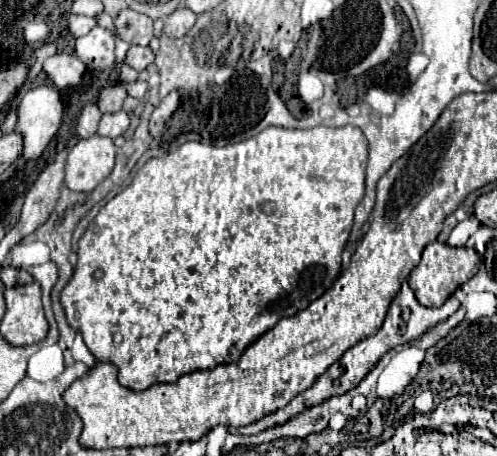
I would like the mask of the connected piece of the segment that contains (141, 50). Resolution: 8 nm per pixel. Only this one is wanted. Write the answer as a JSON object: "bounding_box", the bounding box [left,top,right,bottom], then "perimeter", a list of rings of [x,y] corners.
{"bounding_box":[125,45,153,71],"perimeter":[[[133,45],[125,57],[125,63],[131,65],[135,71],[143,71],[149,63],[153,63],[153,53],[149,47],[139,47],[139,45]]]}

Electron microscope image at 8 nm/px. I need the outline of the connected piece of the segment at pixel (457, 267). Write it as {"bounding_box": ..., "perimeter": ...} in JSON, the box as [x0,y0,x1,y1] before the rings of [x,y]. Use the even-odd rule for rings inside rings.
{"bounding_box":[409,241,481,307],"perimeter":[[[433,241],[425,247],[423,257],[419,265],[409,275],[409,287],[413,289],[417,301],[425,307],[441,307],[449,295],[453,295],[455,289],[459,289],[465,281],[469,281],[479,271],[481,257],[475,249],[469,247],[449,247],[445,243]],[[475,265],[475,269],[473,269]],[[475,271],[475,273],[473,273]]]}

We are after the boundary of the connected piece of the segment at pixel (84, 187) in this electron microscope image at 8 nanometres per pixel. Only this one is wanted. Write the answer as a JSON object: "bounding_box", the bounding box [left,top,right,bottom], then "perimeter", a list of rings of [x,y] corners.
{"bounding_box":[65,135,115,191],"perimeter":[[[93,135],[79,141],[67,159],[65,185],[71,191],[93,191],[109,177],[115,163],[115,145],[109,137]]]}

